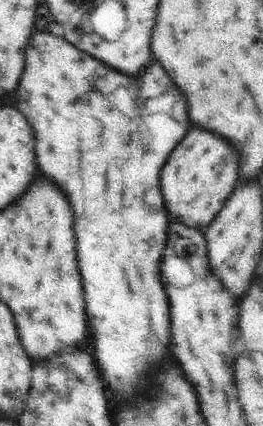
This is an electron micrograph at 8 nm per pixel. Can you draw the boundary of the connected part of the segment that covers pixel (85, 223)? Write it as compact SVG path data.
M57 31L54 34L38 32L26 44L26 66L20 78L20 112L34 130L40 170L66 190L74 210L78 264L102 376L116 400L138 400L134 394L142 392L140 386L146 384L148 374L168 356L170 304L158 270L170 220L160 192L160 172L172 148L188 132L188 100L158 60L142 76L126 76L68 44Z

